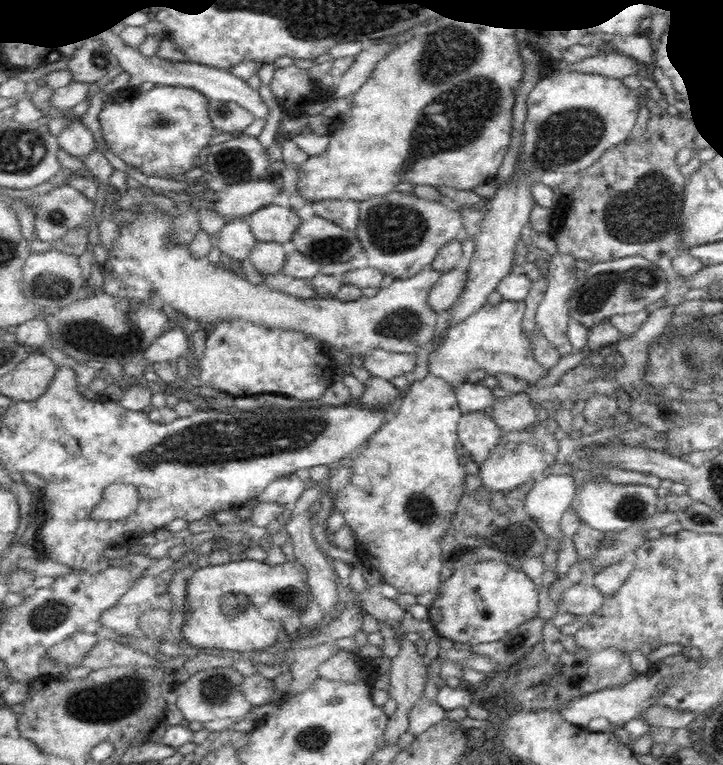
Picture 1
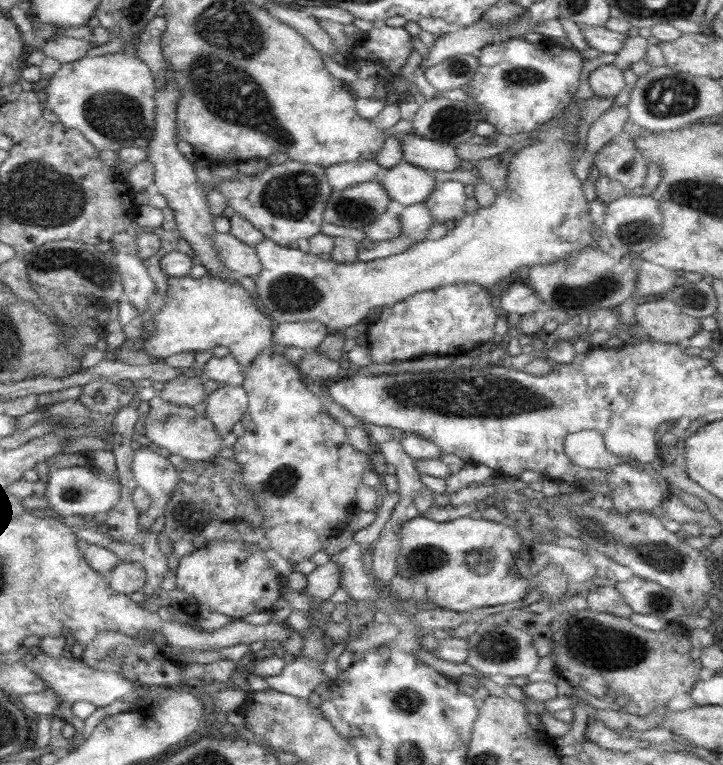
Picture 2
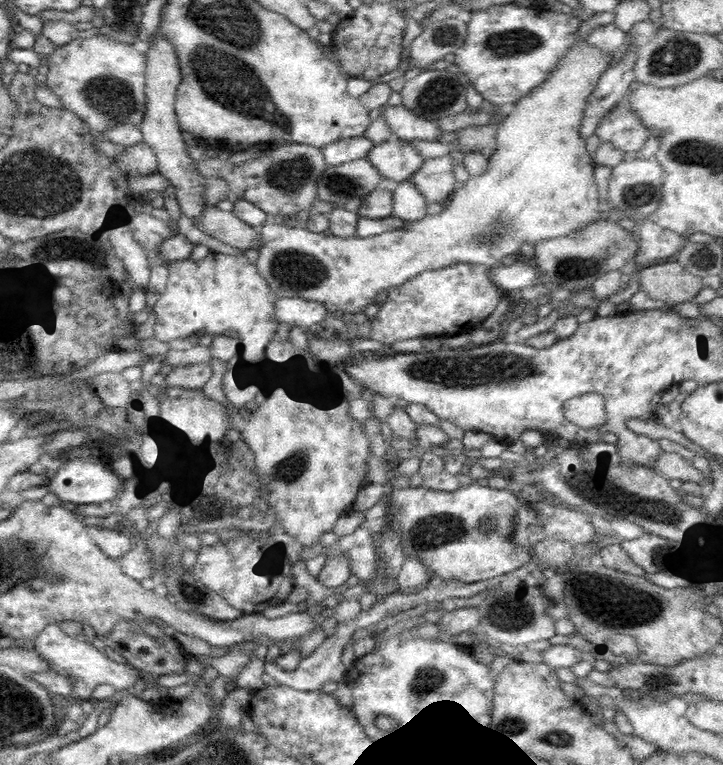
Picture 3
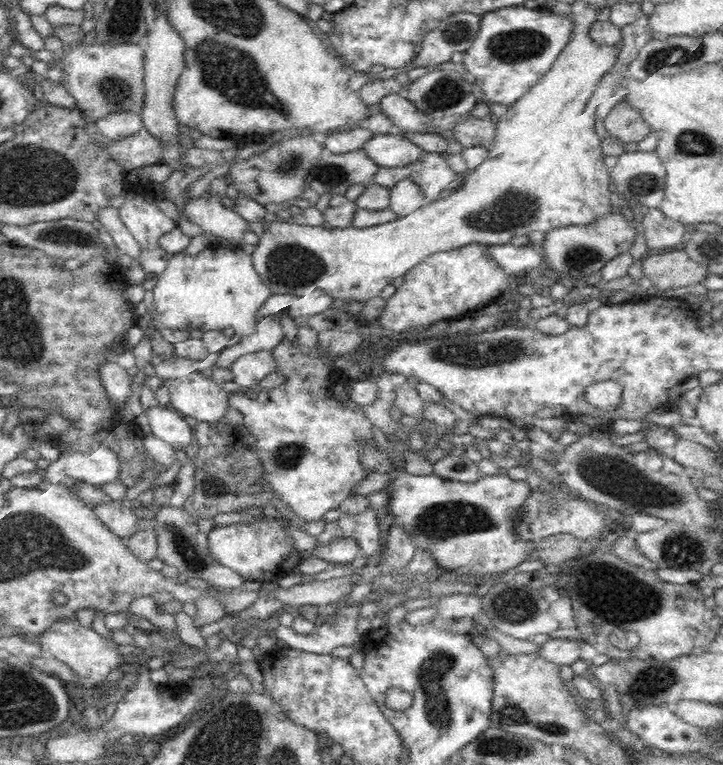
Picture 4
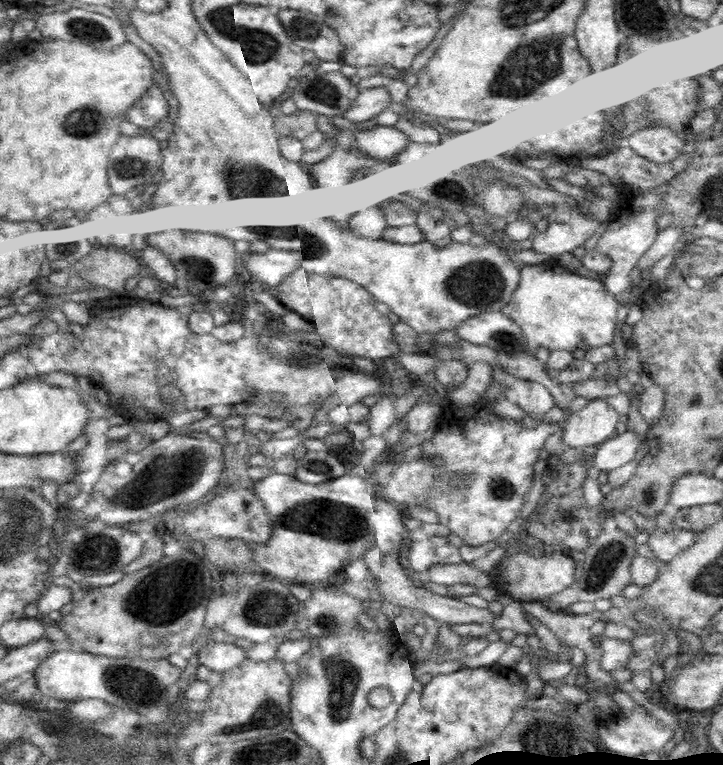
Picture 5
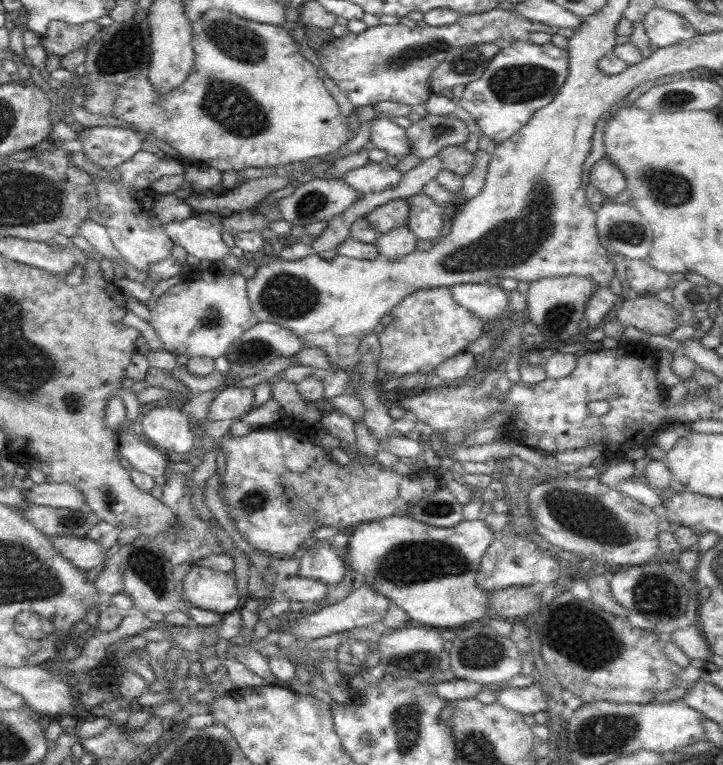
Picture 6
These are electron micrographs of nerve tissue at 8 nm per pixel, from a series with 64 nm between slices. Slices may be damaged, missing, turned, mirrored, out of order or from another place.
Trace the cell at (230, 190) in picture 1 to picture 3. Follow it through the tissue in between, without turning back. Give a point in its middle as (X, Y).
(402, 124)

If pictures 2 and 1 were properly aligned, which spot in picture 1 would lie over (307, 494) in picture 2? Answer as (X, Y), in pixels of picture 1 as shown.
(400, 526)

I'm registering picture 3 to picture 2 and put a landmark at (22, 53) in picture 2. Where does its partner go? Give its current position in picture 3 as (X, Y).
(13, 35)

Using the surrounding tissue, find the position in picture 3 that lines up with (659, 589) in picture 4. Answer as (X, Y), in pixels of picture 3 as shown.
(651, 594)

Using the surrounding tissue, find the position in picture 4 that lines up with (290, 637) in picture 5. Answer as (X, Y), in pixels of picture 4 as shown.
(488, 634)

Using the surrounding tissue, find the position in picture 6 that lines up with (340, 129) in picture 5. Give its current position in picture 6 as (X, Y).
(424, 167)

